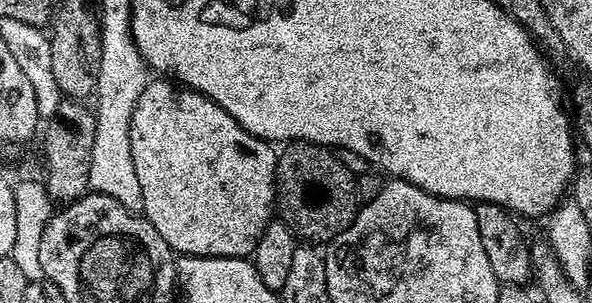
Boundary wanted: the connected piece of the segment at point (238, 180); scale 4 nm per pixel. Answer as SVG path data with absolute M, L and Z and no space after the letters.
M164 79L149 80L148 86L144 88L138 99L138 107L134 107L132 122L128 128L130 131L130 155L134 155L134 172L138 175L138 183L142 187L143 216L147 217L150 224L158 231L158 235L162 235L162 239L166 239L166 243L177 254L189 257L251 258L256 251L258 239L262 239L264 228L274 217L278 153L272 150L275 148L269 142L246 131L224 108L218 103L214 103L209 97L202 96L195 89L177 87L175 84L167 85L167 83L172 84Z

